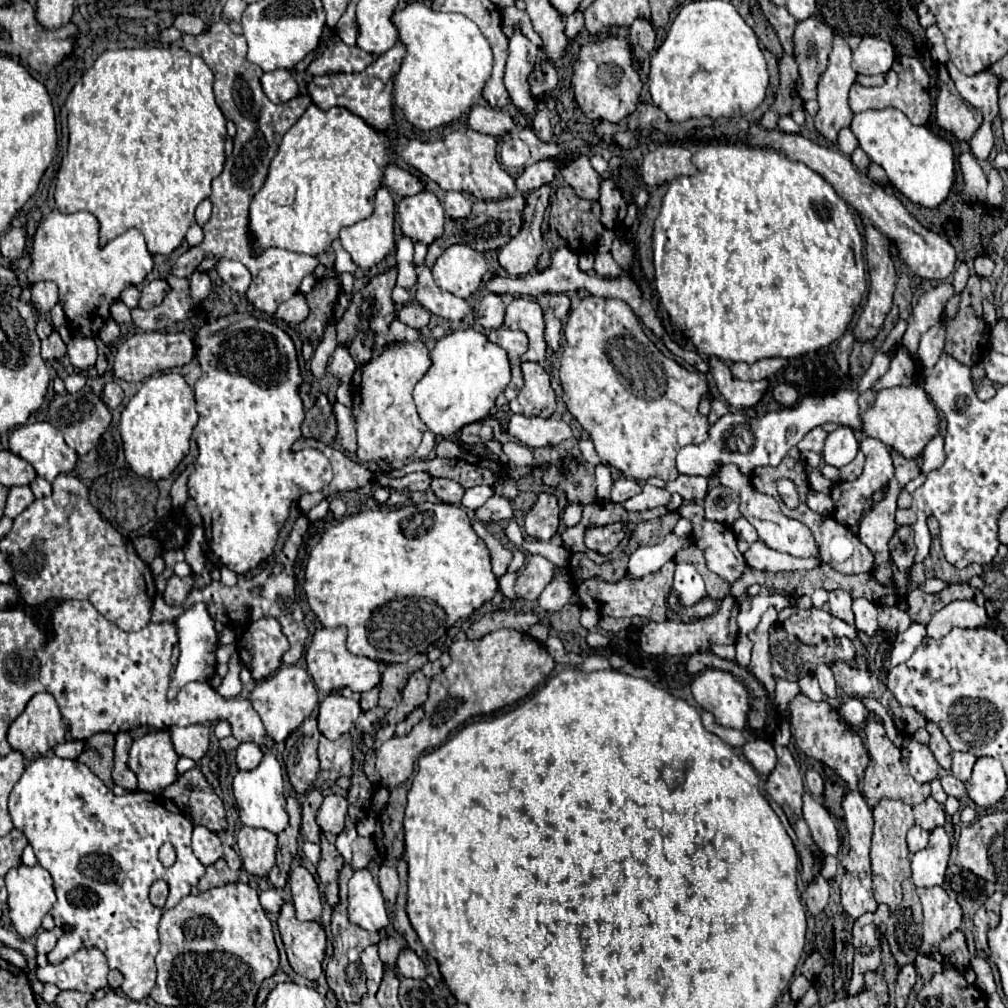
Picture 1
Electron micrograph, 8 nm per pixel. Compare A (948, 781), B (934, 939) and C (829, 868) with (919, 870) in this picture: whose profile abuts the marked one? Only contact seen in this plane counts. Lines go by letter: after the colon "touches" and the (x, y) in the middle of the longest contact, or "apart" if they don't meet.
A: apart
B: touches (930, 885)
C: apart

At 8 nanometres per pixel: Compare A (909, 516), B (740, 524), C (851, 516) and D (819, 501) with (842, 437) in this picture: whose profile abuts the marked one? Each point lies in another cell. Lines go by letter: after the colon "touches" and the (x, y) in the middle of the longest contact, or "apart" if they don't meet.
A: apart
B: apart
C: touches (858, 442)
D: apart

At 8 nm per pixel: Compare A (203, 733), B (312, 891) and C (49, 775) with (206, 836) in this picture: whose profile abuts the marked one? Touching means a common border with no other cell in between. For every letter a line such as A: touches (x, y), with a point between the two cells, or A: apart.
A: apart
B: apart
C: touches (193, 851)

